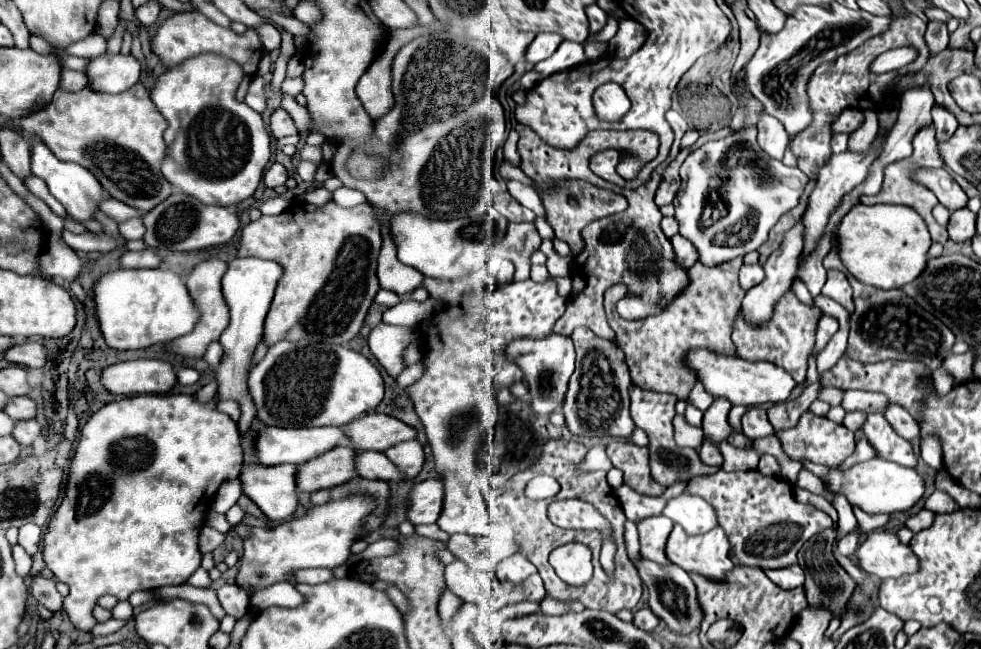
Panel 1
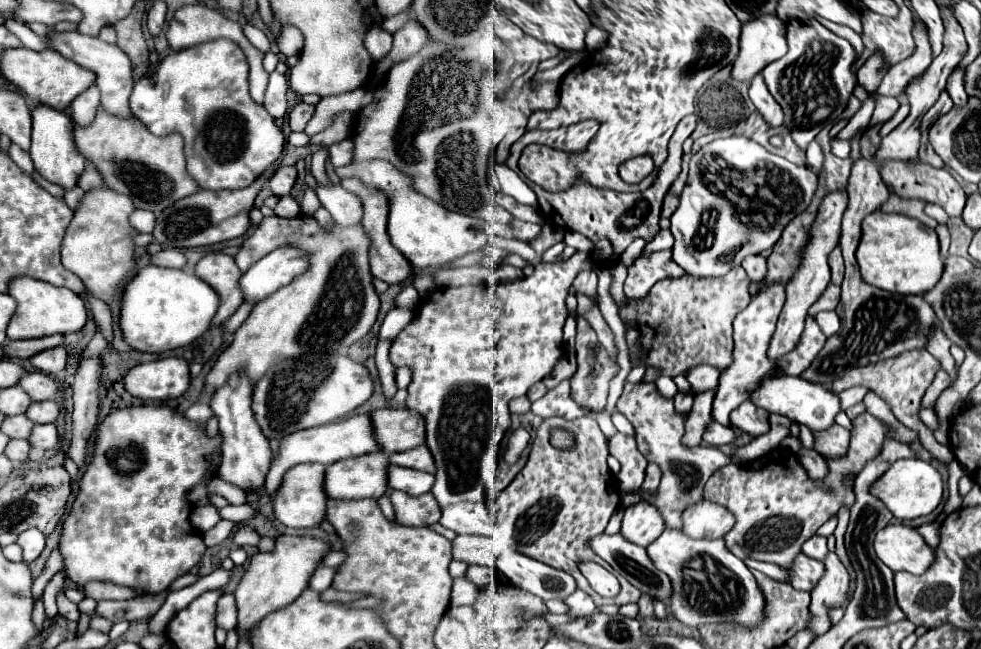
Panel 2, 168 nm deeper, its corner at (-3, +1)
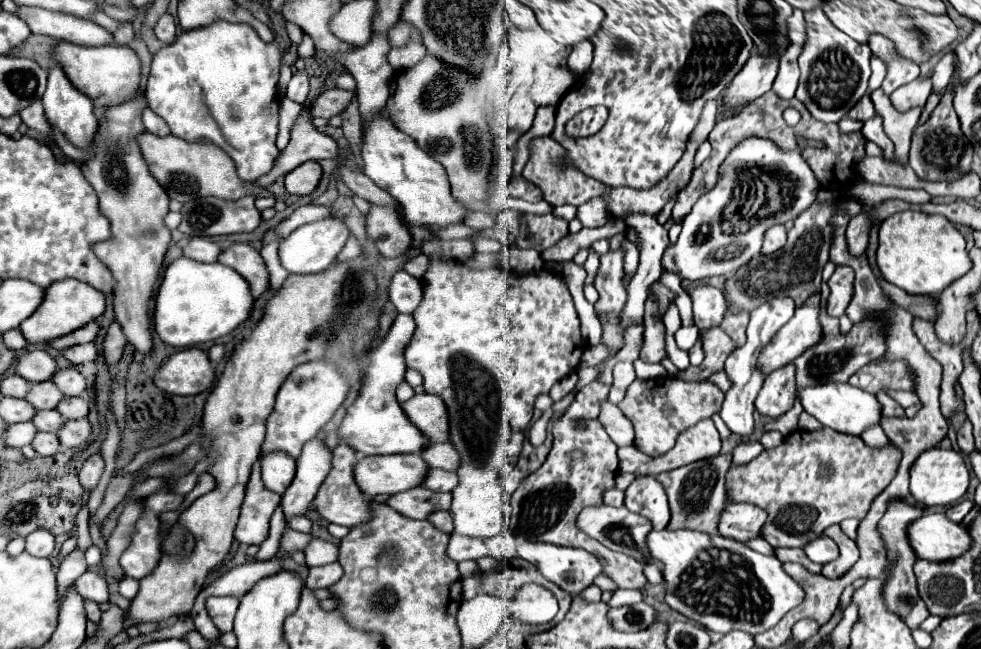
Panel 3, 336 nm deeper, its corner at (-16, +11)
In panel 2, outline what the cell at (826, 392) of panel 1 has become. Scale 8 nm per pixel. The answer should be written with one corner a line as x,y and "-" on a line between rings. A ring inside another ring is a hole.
851,388
851,390
845,390
843,394
839,394
839,398
843,400
843,410
847,410
847,408
859,404
859,402
863,402
863,398
867,396
867,392
871,392
871,390
867,390
867,388

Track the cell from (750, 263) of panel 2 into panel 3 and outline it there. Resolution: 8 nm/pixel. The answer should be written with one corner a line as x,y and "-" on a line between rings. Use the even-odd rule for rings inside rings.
774,226
764,236
762,254
772,254
772,252
780,250
784,244
786,244
786,228
784,226

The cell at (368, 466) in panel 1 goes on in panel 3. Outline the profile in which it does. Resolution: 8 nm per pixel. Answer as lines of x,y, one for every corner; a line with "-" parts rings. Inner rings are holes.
428,468
422,480
422,486
434,492
450,492
458,484
456,472
448,472
442,468

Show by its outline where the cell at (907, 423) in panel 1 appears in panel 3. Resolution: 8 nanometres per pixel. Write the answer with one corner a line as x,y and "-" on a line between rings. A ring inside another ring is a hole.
832,428
816,432
796,430
774,450
764,450
748,464
730,466
726,496
734,502
756,504
768,512
760,538
772,548
802,548
822,536
824,528
844,518
862,520
872,500
896,476
900,458
900,448
892,442
884,448
874,448
858,436
848,436

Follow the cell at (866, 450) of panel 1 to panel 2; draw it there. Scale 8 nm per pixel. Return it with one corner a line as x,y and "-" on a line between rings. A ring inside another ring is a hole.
811,536
801,552
807,556
807,558
815,558
815,560
823,560
823,554
827,554
827,538
823,536

